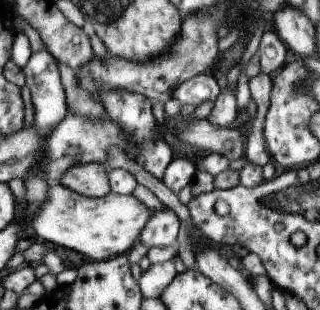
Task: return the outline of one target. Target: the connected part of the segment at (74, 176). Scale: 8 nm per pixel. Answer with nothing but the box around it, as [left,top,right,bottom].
[58,164,110,198]

